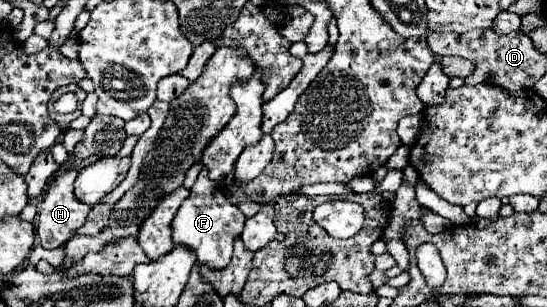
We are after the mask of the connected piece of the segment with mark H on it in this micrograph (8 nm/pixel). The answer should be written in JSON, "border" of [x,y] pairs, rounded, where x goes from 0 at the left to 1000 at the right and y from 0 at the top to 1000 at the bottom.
{"border":[[[121,557],[121,564],[110,564],[102,570],[80,642],[77,642],[77,661],[69,668],[69,713],[66,713],[66,759],[69,759],[69,779],[73,779],[73,798],[80,811],[102,811],[110,798],[117,798],[128,772],[139,765],[139,746],[150,739],[157,726],[157,707],[165,694],[165,668],[154,668],[146,661],[135,629],[132,629],[132,596],[139,583],[143,557]]]}

